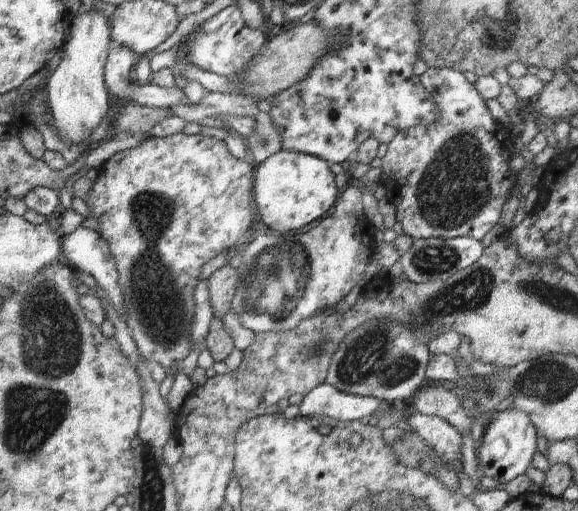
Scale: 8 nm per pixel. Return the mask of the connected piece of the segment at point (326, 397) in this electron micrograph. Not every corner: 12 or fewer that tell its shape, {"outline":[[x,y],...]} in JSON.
{"outline":[[323,383],[304,395],[300,415],[367,420],[380,401]]}

